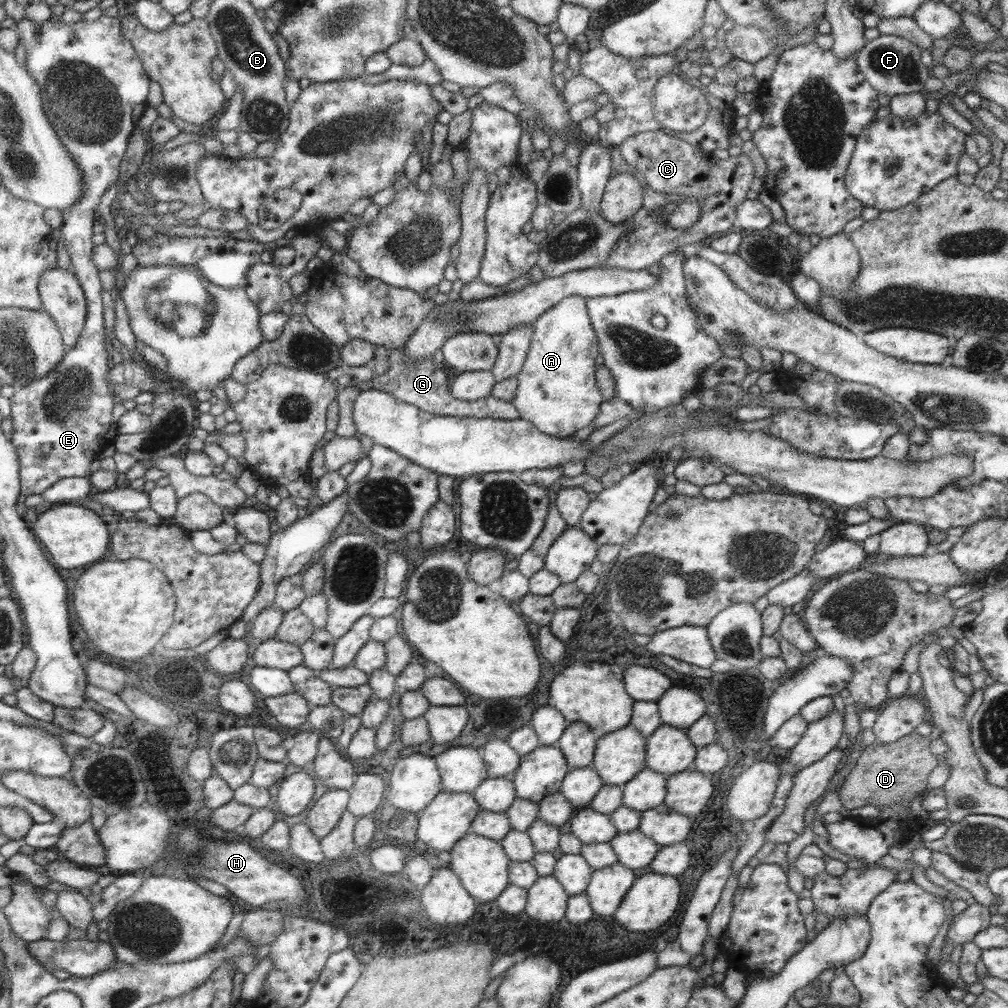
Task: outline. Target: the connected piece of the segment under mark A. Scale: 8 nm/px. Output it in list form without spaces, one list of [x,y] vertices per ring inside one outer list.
[[[566,296],[531,322],[534,329],[529,351],[518,372],[517,390],[511,404],[519,418],[546,436],[569,437],[592,424],[602,402],[595,385],[594,368],[599,346],[589,322],[585,299],[584,296]]]

